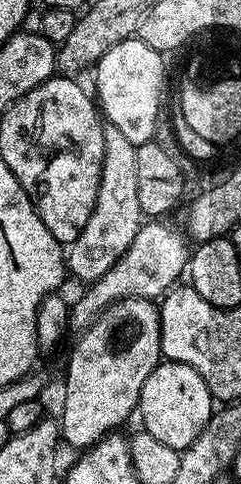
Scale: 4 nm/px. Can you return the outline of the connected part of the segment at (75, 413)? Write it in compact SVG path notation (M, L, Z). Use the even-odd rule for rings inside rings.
M125 297L106 308L89 329L81 330L79 337L82 338L75 343L66 365L66 410L60 416L60 437L65 444L67 441L77 451L85 451L107 433L121 430L121 425L135 416L140 387L144 387L144 379L163 360L158 311L159 306L151 298Z

